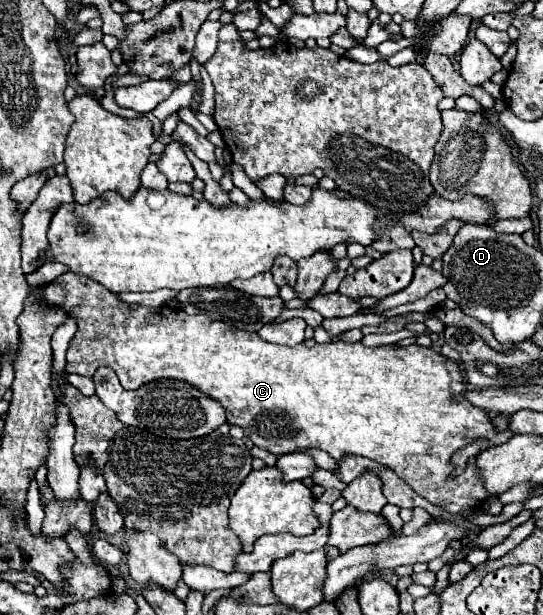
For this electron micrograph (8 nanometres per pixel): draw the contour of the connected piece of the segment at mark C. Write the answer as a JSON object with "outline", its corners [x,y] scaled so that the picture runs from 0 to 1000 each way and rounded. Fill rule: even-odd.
{"outline":[[[116,444],[109,454],[68,470],[68,483],[87,499],[112,499],[142,522],[142,545],[131,551],[123,567],[123,607],[171,613],[182,597],[204,597],[223,626],[241,636],[289,616],[344,620],[389,649],[403,652],[418,668],[418,688],[440,691],[473,727],[517,740],[517,720],[525,720],[529,737],[532,720],[551,720],[551,727],[584,727],[584,720],[654,720],[654,740],[680,743],[724,763],[764,802],[797,821],[812,821],[827,834],[882,824],[897,808],[878,776],[875,746],[864,750],[845,782],[827,782],[834,766],[831,737],[882,711],[897,711],[897,727],[904,727],[930,720],[945,707],[941,701],[915,704],[904,691],[901,672],[867,662],[864,652],[849,646],[856,623],[845,593],[790,564],[672,564],[665,554],[610,554],[580,564],[565,564],[558,558],[543,564],[506,561],[484,554],[473,541],[433,535],[411,522],[392,522],[374,512],[344,512],[341,506],[315,502],[311,496],[285,502],[241,502],[215,476],[204,476],[179,457],[138,444]],[[654,672],[680,672],[680,681]]]}

